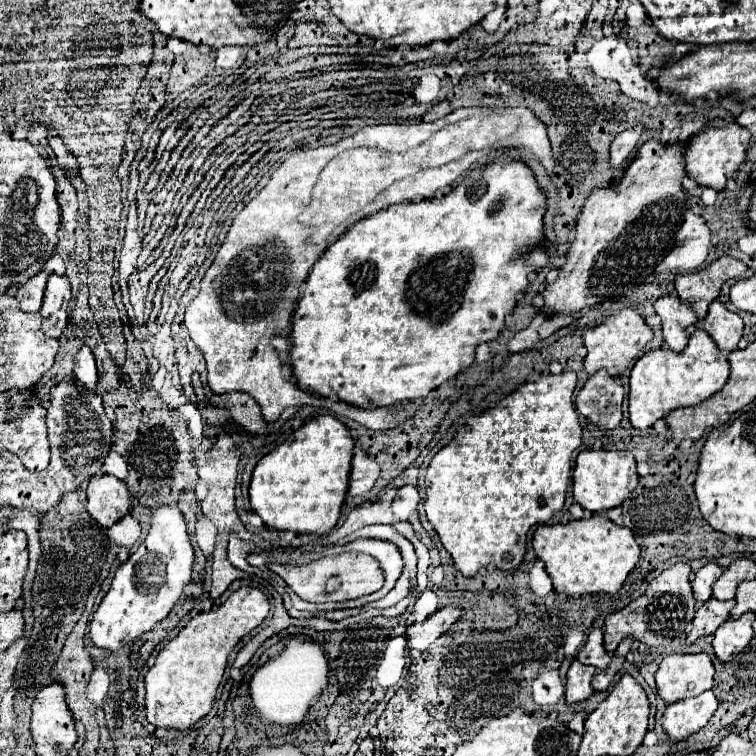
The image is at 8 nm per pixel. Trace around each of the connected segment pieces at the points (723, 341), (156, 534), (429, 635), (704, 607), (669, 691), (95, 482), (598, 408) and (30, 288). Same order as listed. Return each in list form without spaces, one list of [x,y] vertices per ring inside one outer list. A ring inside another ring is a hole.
[[[714,300],[710,304],[706,318],[698,320],[694,326],[688,328],[688,332],[694,332],[694,330],[704,330],[720,350],[732,352],[742,338],[744,322],[736,312],[728,310],[720,300]]]
[[[160,506],[152,514],[152,526],[150,526],[150,532],[148,532],[146,540],[128,558],[128,562],[124,562],[116,570],[116,576],[112,580],[112,586],[110,586],[108,594],[102,598],[98,610],[92,616],[92,624],[90,624],[90,642],[92,642],[92,646],[104,648],[108,652],[116,652],[124,644],[136,640],[144,632],[152,630],[158,622],[162,622],[170,614],[174,604],[178,602],[184,586],[190,582],[192,562],[194,562],[194,550],[192,550],[188,532],[186,532],[186,522],[182,518],[182,512],[176,506]]]
[[[446,606],[436,610],[430,618],[426,618],[420,624],[412,624],[408,628],[408,646],[416,650],[426,650],[436,638],[440,638],[444,632],[452,628],[454,622],[462,618],[462,608],[460,606]]]
[[[710,598],[708,602],[700,604],[698,610],[696,610],[696,616],[694,616],[694,628],[692,632],[688,634],[686,638],[686,644],[692,644],[694,640],[702,638],[702,636],[708,636],[708,634],[714,634],[718,630],[720,624],[724,624],[728,620],[728,614],[730,610],[734,608],[734,600],[716,600],[716,598]]]
[[[670,654],[656,672],[658,694],[666,704],[692,698],[712,688],[714,666],[708,654]]]
[[[94,476],[86,486],[86,510],[100,522],[100,526],[110,528],[130,510],[130,490],[116,476]]]
[[[598,370],[588,378],[576,396],[578,412],[598,428],[616,428],[622,420],[624,388],[618,378]]]
[[[40,272],[40,274],[36,274],[36,278],[32,278],[32,282],[26,282],[24,286],[18,288],[16,298],[24,312],[38,312],[42,308],[46,280],[48,280],[48,274]]]

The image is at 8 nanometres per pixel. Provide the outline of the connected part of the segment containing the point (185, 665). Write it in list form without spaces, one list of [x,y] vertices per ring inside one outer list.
[[[242,586],[230,594],[222,606],[194,616],[184,630],[160,650],[154,666],[144,678],[146,688],[146,720],[156,728],[188,730],[212,710],[216,690],[234,646],[270,612],[268,598],[250,586]]]

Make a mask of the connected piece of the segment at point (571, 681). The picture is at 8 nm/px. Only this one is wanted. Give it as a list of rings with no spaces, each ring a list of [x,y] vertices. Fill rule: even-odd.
[[[572,662],[568,674],[566,674],[566,704],[582,702],[594,694],[590,680],[596,674],[596,668],[584,666],[580,662]]]

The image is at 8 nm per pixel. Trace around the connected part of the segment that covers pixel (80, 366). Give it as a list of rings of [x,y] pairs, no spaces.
[[[82,346],[80,352],[74,358],[74,376],[76,380],[86,388],[86,390],[94,390],[96,382],[98,382],[98,372],[96,372],[96,364],[94,364],[94,356],[92,350],[88,346]]]

